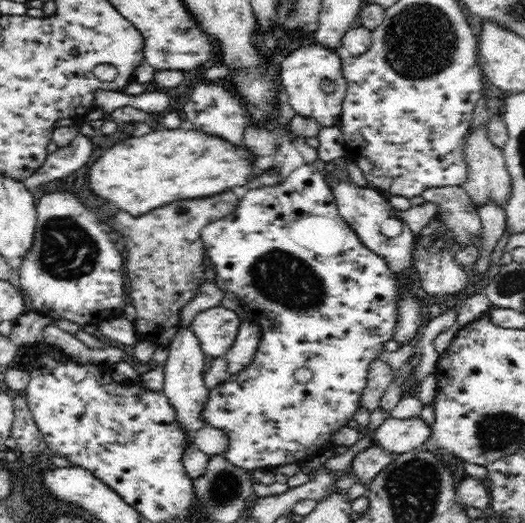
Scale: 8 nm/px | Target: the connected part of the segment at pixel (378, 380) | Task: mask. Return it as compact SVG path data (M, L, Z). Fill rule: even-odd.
M377 358L369 365L369 375L367 375L367 384L359 407L363 406L370 413L379 408L379 403L383 395L388 391L389 385L394 380L393 369L389 363Z

